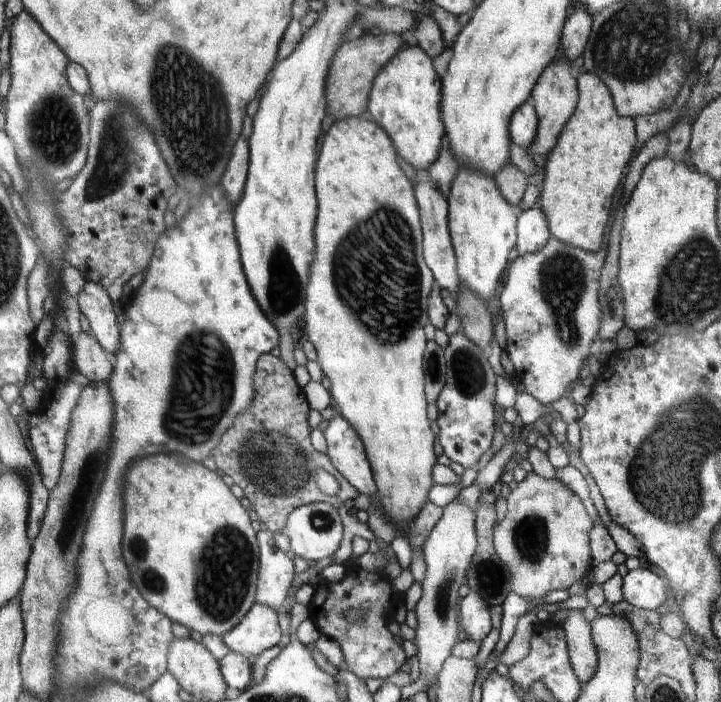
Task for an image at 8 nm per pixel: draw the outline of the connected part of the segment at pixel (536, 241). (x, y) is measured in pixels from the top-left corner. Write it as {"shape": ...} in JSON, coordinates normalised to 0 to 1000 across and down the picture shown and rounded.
{"shape":[[[731,298],[718,305],[718,348],[714,349],[718,365],[746,359],[763,342],[760,316],[750,298]]]}

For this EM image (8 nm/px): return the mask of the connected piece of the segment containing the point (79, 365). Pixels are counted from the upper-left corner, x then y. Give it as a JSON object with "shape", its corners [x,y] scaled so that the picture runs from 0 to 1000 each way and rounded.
{"shape":[[[114,472],[101,494],[105,527],[117,540],[141,547],[160,538],[160,514],[130,474]]]}

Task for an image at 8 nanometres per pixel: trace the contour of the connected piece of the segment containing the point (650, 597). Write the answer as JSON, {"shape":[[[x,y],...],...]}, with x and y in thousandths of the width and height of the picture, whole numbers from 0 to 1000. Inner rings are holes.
{"shape":[[[890,808],[872,812],[864,822],[863,843],[870,863],[897,870],[910,870],[924,852],[921,829],[907,815]]]}

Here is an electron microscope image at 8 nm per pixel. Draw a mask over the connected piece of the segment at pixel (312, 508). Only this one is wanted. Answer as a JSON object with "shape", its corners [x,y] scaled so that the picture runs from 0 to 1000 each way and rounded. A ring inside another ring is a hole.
{"shape":[[[427,717],[413,725],[404,726],[402,735],[398,738],[398,748],[394,749],[391,761],[402,769],[402,783],[411,792],[438,801],[452,792],[460,792],[469,779],[477,758],[474,758],[474,741],[467,724],[458,717]]]}

